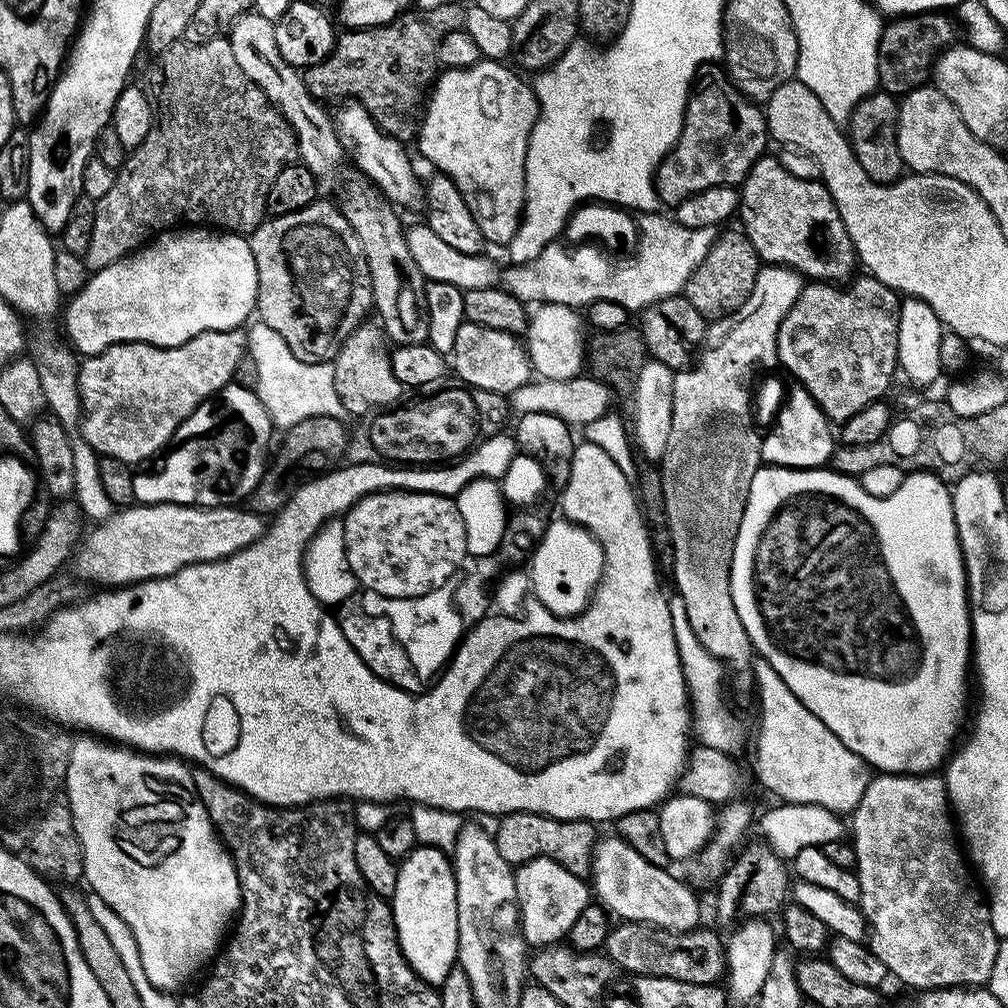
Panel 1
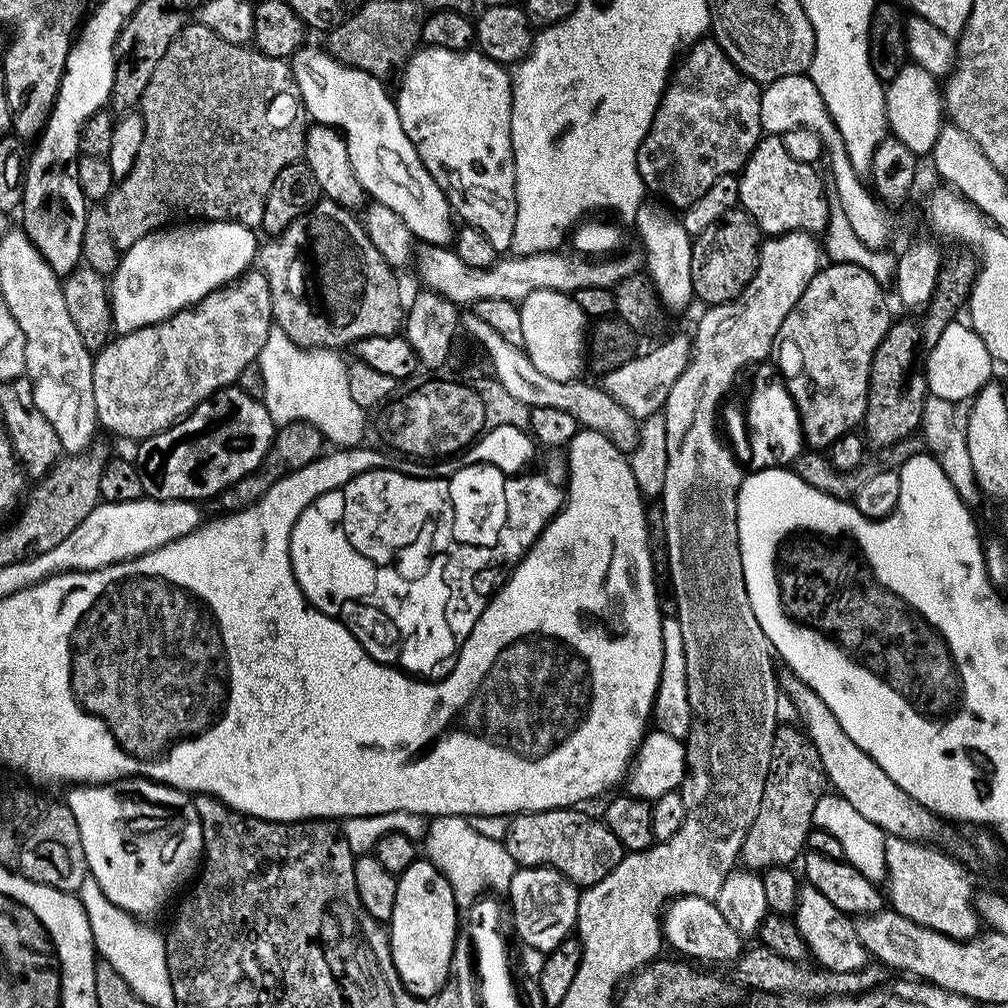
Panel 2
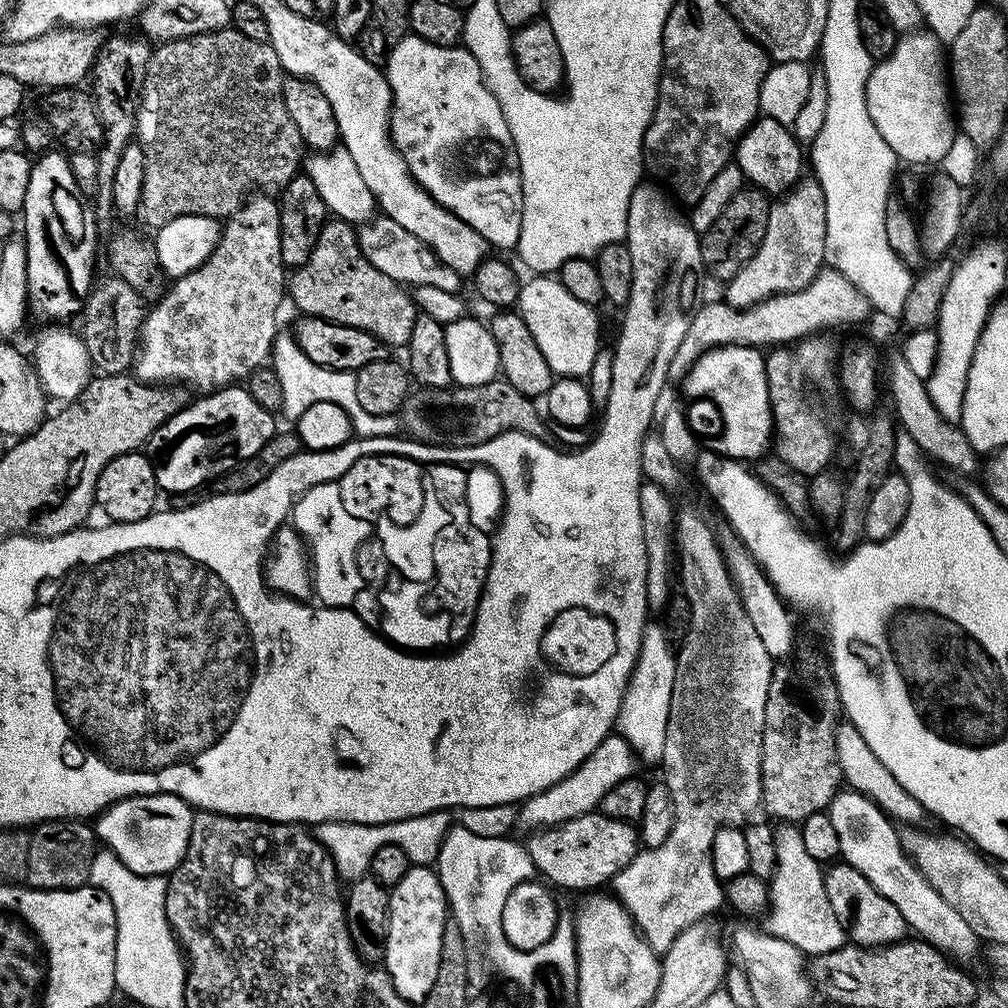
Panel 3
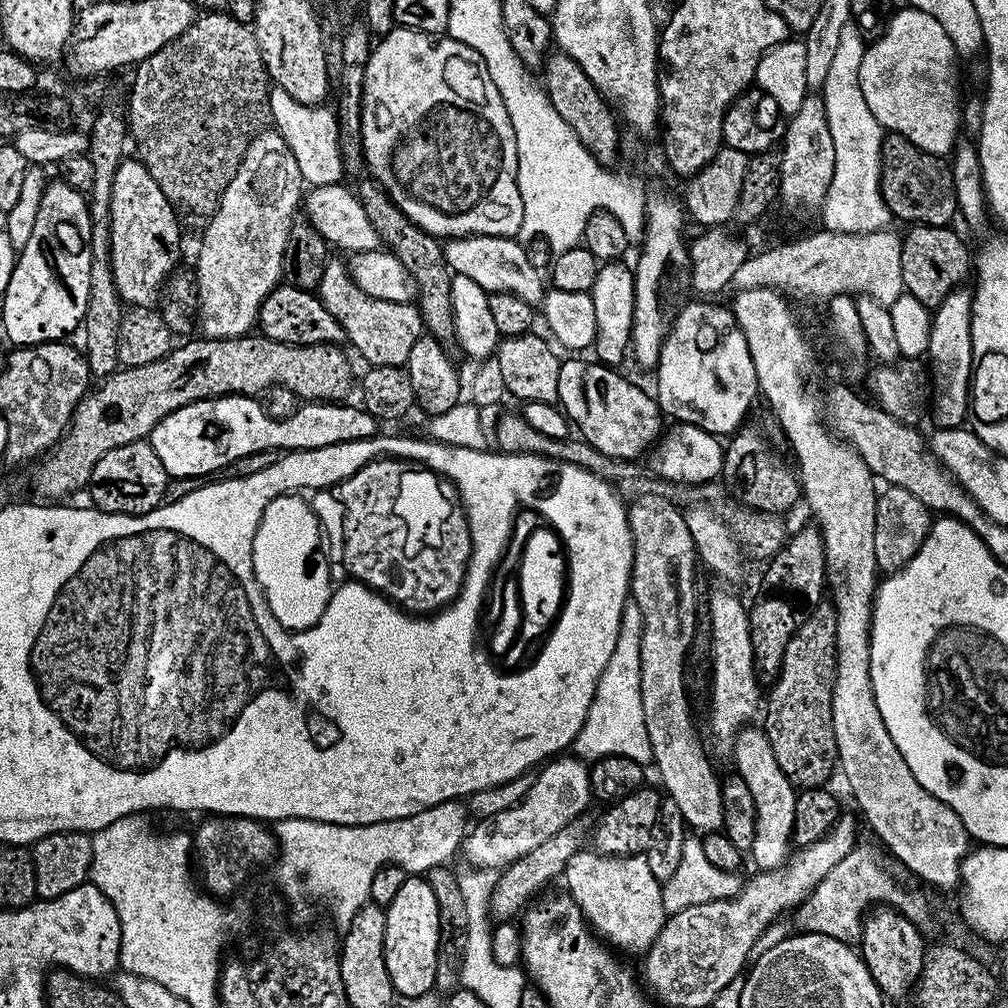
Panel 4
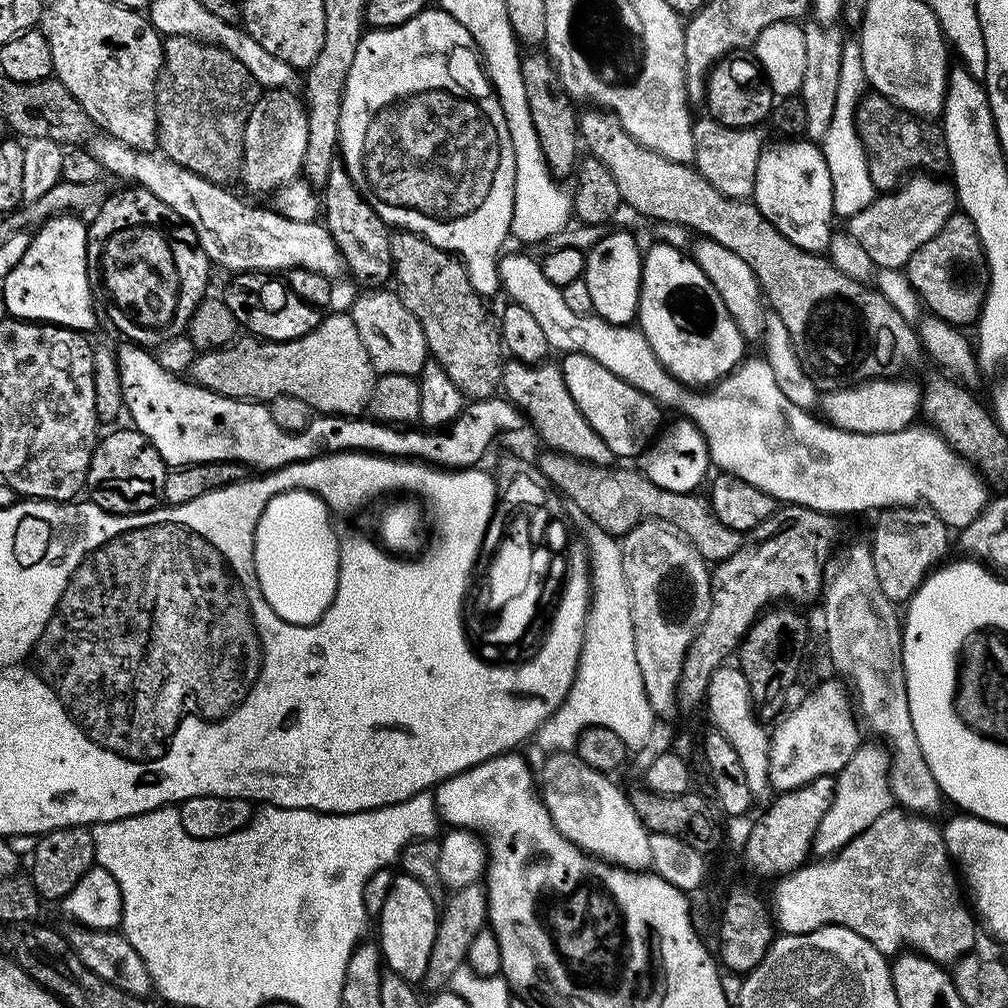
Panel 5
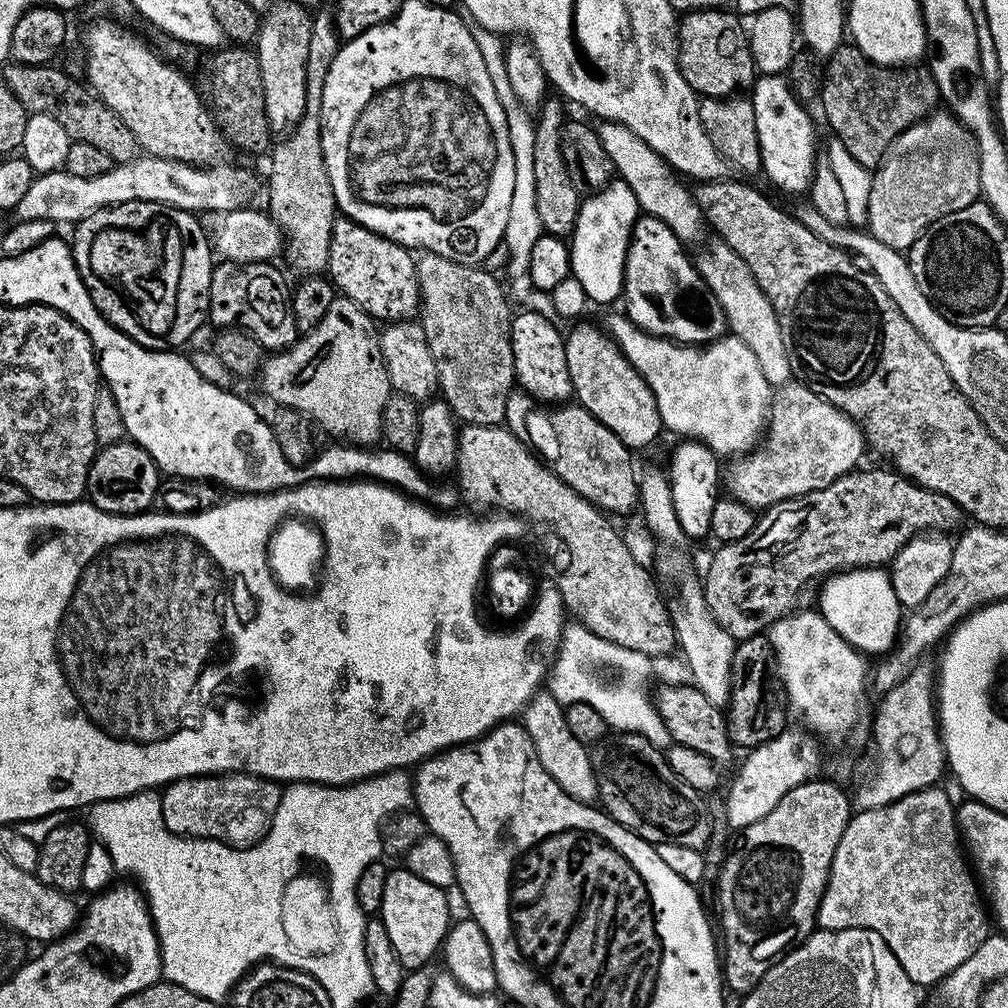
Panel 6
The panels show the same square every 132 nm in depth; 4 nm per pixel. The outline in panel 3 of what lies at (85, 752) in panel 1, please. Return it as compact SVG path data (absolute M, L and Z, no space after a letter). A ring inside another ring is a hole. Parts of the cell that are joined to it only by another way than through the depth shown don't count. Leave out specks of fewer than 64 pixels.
M158 792L155 796L128 796L124 800L116 801L99 813L94 827L99 843L107 851L113 852L134 874L167 877L180 865L186 854L192 833L193 815L193 809L181 796L173 796L170 792Z

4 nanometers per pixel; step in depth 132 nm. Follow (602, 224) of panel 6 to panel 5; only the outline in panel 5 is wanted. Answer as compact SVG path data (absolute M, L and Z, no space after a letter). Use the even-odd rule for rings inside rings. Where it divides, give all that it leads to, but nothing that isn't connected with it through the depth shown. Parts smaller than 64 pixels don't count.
M618 230L600 239L585 255L583 280L590 293L593 313L611 324L629 325L636 317L640 301L641 266L643 255L635 238Z

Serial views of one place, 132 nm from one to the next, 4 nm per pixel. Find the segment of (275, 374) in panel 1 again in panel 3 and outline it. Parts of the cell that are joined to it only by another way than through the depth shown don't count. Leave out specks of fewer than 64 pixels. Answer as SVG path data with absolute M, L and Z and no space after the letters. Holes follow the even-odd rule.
M277 335L272 343L270 367L278 374L278 382L282 382L282 416L289 422L299 420L314 402L334 402L346 410L352 423L352 431L357 437L395 436L401 431L402 424L395 415L379 416L370 414L358 403L358 386L354 372L339 372L326 366L318 366L318 362L310 362L310 358L301 350L295 335Z

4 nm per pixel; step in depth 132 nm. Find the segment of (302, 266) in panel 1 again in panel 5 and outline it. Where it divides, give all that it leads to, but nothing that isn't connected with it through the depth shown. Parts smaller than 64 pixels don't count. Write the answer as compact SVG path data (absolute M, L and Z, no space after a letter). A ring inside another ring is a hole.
M364 290L364 293L353 302L350 315L358 330L358 338L362 338L362 346L366 346L366 354L370 354L372 367L379 375L406 374L419 377L430 355L426 336L418 319L403 305L395 291Z

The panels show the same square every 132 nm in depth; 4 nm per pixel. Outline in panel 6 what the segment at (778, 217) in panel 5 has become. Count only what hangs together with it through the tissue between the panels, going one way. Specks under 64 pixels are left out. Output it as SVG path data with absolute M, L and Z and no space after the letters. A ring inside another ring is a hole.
M782 74L759 75L750 89L750 99L754 106L763 175L786 194L807 193L818 159L816 130L807 109L797 100L787 77Z

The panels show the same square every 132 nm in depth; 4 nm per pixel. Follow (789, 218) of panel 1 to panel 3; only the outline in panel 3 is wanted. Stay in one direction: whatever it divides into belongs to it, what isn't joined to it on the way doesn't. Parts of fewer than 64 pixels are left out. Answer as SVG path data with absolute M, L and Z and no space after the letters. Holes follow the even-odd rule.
M761 115L742 134L736 143L734 163L740 167L745 181L751 187L758 188L767 194L783 194L800 183L805 175L806 156L800 153L801 141L792 133L791 127L774 118Z

